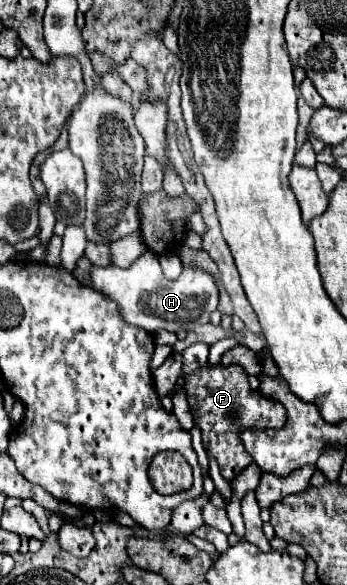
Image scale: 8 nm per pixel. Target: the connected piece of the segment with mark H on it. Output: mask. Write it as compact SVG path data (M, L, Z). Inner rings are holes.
M147 250L139 256L139 260L133 263L131 268L115 268L115 266L91 266L91 278L93 288L113 300L121 306L121 312L125 320L133 326L141 326L147 332L157 330L191 330L197 324L207 324L209 314L217 310L219 304L219 288L217 282L209 272L203 268L197 268L195 264L183 264L183 272L177 280L169 282L162 272L162 268L156 254ZM99 284L99 286L97 286Z

